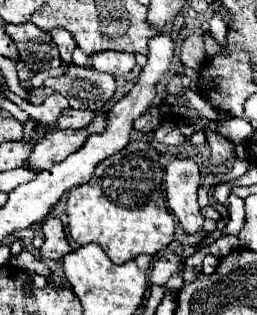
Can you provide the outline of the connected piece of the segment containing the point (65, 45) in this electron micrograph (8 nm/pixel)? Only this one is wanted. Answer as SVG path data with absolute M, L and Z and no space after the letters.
M57 28L57 30L51 32L51 38L53 38L53 42L55 42L57 48L59 48L59 54L61 54L63 64L69 64L69 62L71 62L73 48L75 48L73 36L69 36L69 32L65 32L63 28Z

